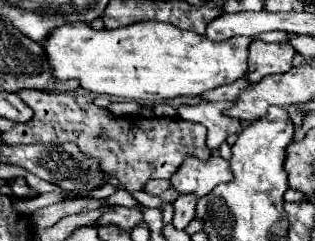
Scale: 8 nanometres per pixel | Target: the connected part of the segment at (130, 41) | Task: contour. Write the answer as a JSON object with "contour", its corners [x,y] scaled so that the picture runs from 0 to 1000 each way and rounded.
{"contour":[[[448,87],[378,120],[295,120],[270,95],[213,95],[143,162],[137,212],[181,328],[244,328],[263,369],[321,394],[511,427],[568,394],[638,394],[765,328],[784,286],[784,195],[803,162],[895,178],[911,158],[902,129],[860,129],[797,162],[752,149],[689,178],[651,145],[575,129],[505,87]]]}

